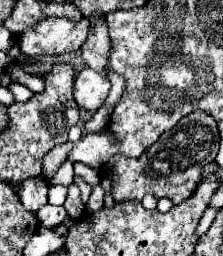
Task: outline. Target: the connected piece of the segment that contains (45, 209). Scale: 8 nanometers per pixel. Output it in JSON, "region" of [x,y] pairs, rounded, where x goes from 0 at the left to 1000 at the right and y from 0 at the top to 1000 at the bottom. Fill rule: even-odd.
{"region":[[[215,793],[175,816],[161,844],[175,883],[229,891],[274,875],[300,828],[283,805],[238,805]]]}

